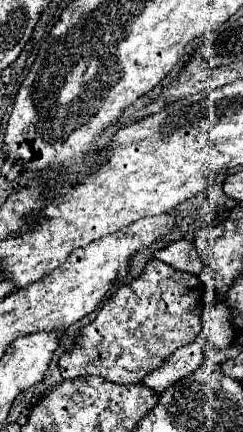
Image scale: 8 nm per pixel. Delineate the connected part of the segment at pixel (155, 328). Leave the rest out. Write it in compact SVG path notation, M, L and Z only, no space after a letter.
M149 259L143 273L119 287L103 303L99 315L79 331L73 347L59 359L63 379L99 375L111 383L139 383L175 349L195 341L201 331L203 293L205 285L199 277Z

